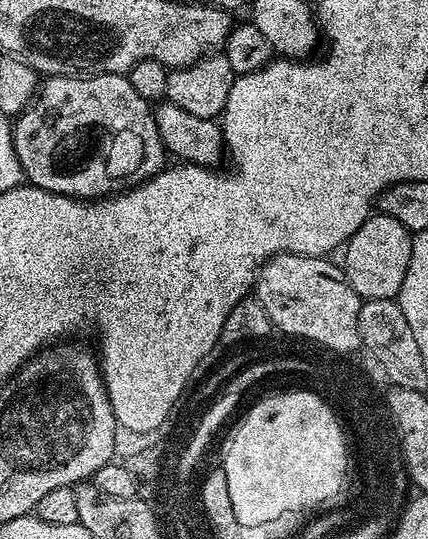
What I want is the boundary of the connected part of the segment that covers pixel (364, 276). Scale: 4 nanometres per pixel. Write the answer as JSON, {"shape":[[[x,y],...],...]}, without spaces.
{"shape":[[[385,213],[371,214],[370,218],[352,233],[344,245],[346,280],[352,285],[358,298],[397,300],[400,285],[404,285],[404,273],[408,273],[408,261],[412,261],[412,233],[396,217]]]}

